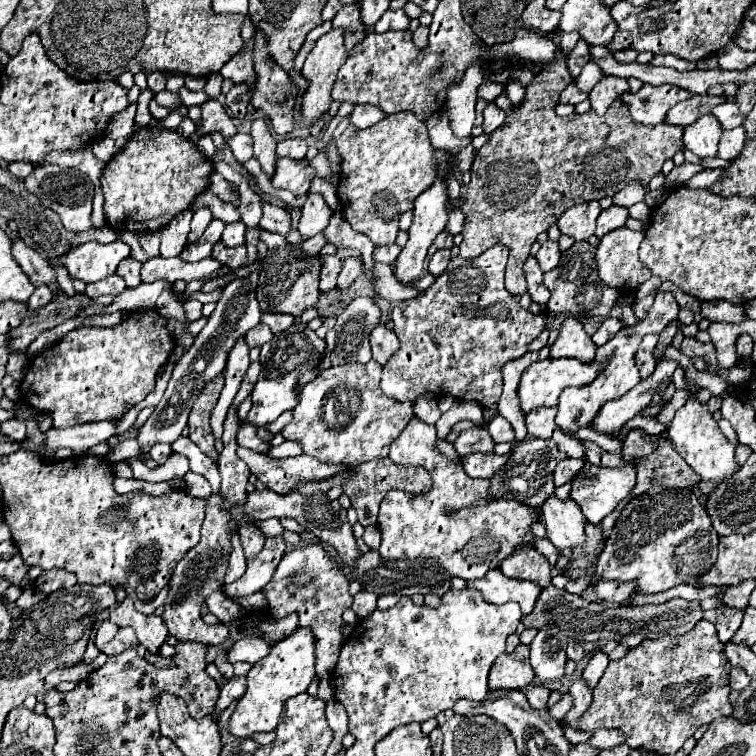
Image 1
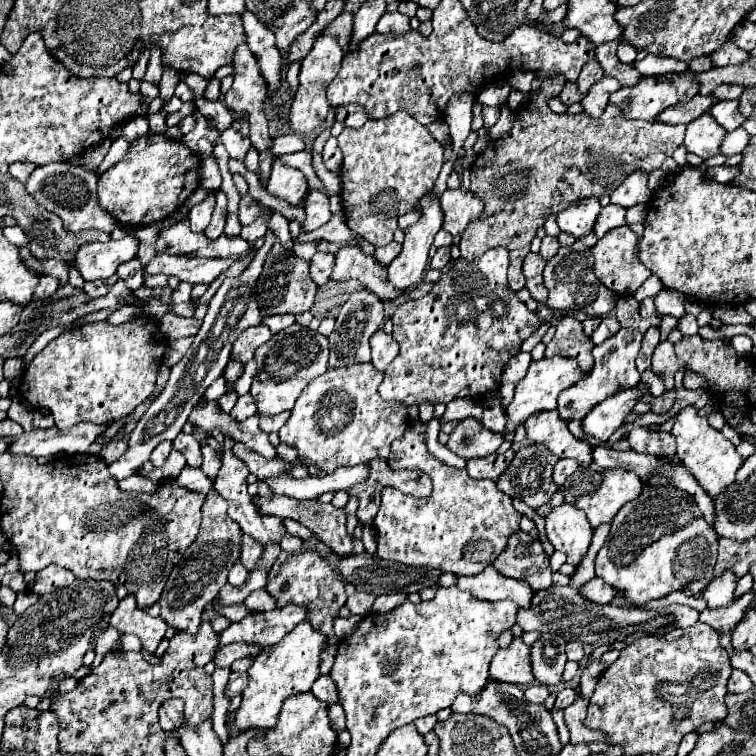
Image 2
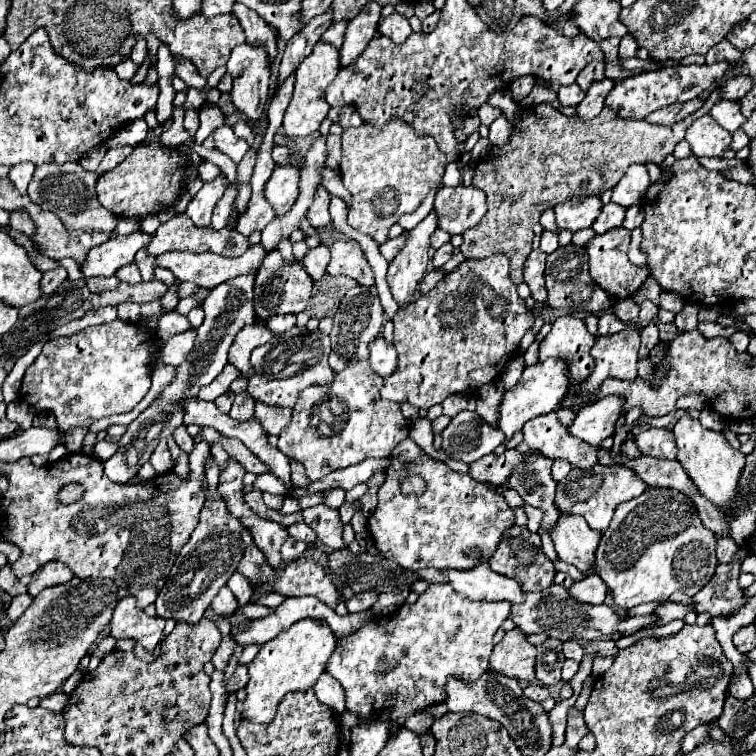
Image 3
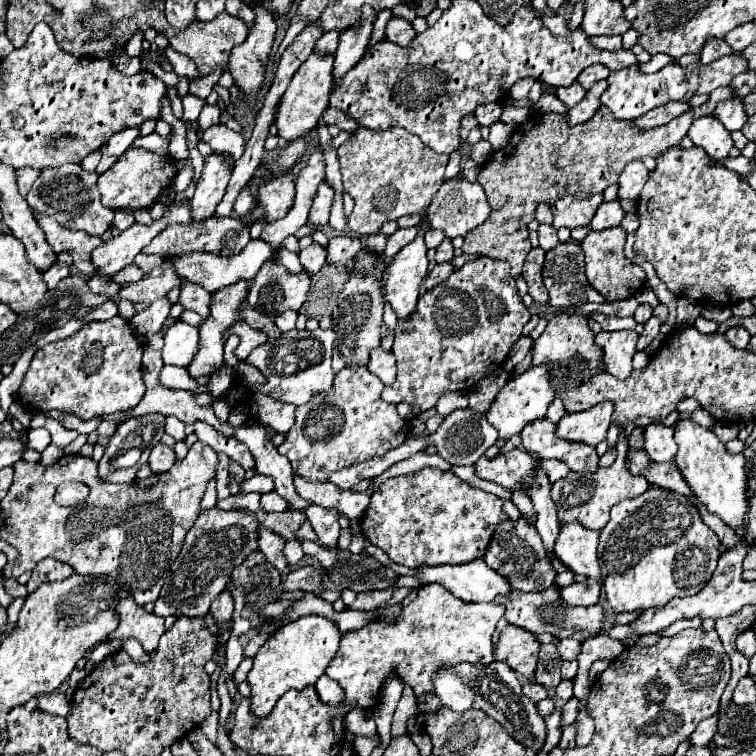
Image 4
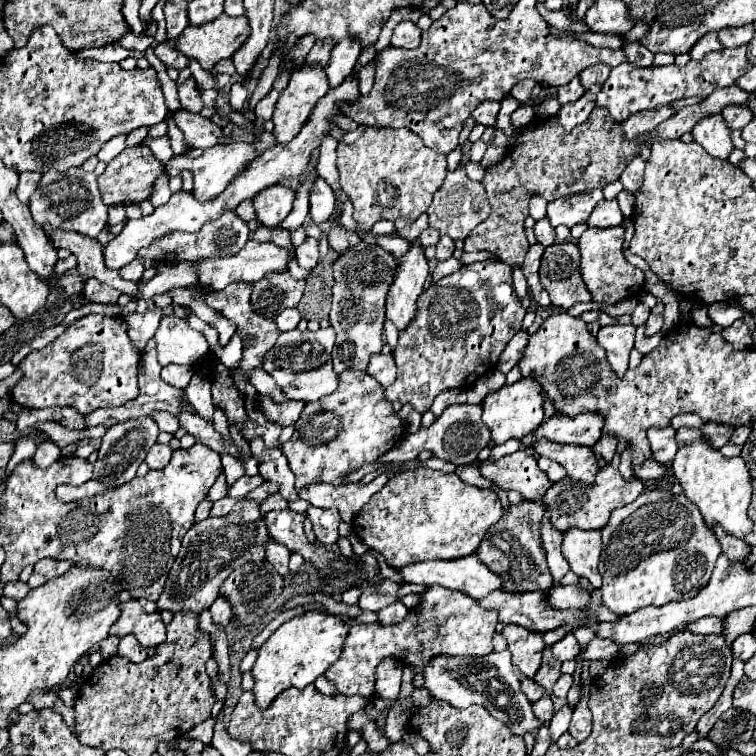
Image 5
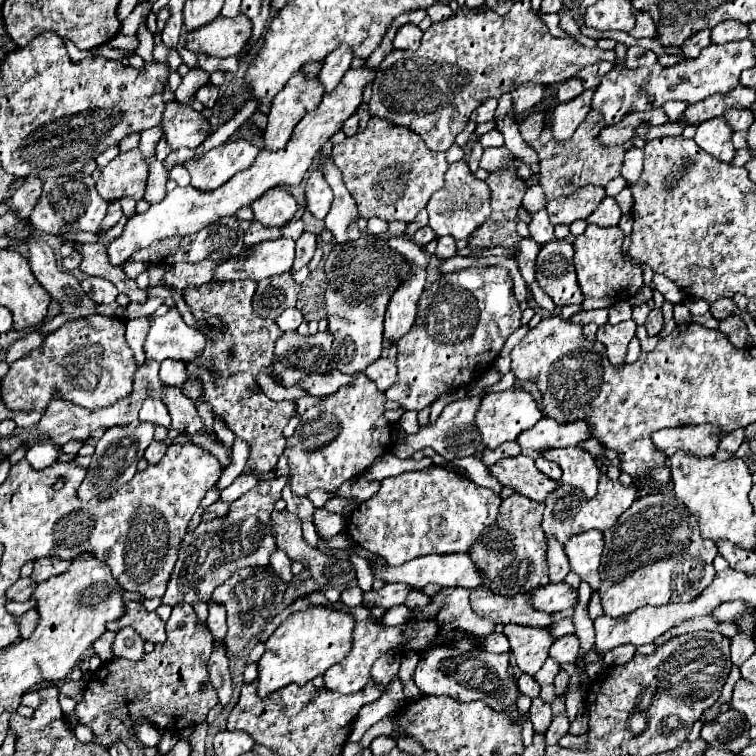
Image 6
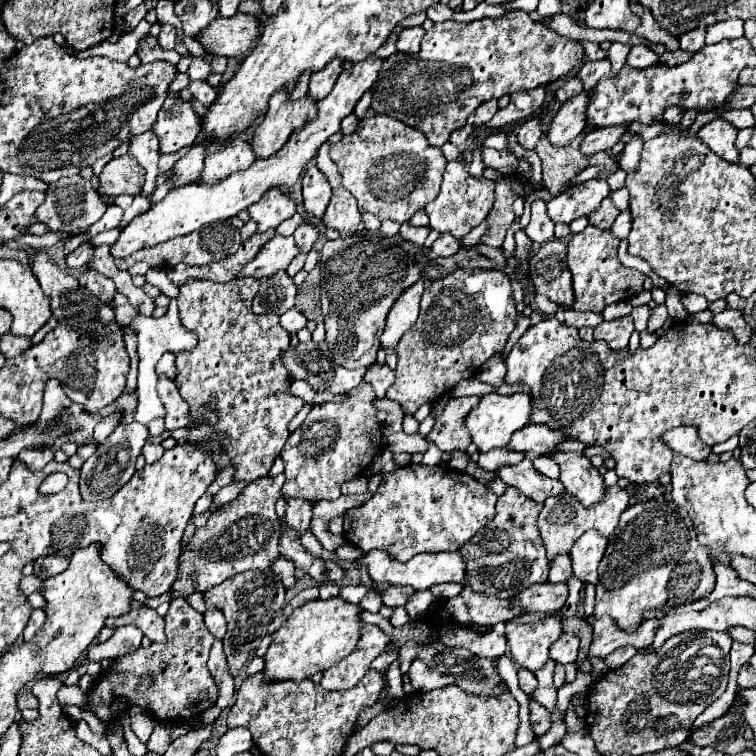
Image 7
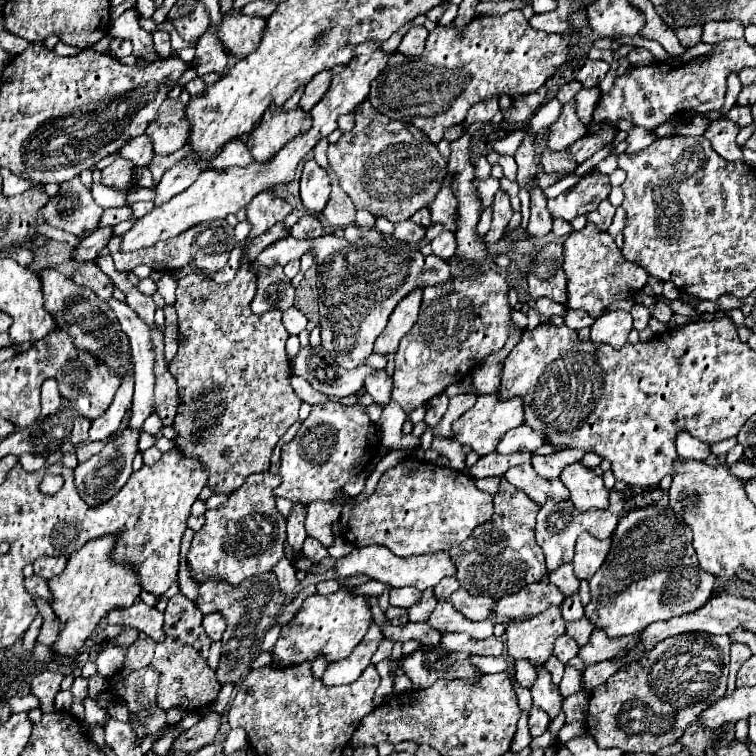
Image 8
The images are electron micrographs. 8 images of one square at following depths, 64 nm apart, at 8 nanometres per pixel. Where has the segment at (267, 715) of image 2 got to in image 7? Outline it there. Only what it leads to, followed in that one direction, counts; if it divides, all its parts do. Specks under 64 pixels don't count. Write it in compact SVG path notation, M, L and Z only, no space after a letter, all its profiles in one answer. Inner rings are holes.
M340 596L332 600L318 598L302 608L296 608L290 618L272 634L272 642L264 654L264 680L302 682L302 678L312 678L316 672L328 670L354 650L360 626L360 606L348 604Z

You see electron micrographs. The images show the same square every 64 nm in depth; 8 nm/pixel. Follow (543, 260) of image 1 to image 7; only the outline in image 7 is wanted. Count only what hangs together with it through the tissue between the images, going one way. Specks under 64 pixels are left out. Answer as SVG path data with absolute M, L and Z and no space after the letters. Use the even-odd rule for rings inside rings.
M534 200L532 202L532 220L524 230L532 242L544 244L554 238L554 222L546 214L546 202Z

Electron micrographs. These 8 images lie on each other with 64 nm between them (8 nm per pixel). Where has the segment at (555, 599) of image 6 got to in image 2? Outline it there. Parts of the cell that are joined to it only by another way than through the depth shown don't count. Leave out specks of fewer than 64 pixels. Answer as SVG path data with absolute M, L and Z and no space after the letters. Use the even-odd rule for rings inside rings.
M592 578L582 590L580 594L592 602L598 602L598 604L610 604L612 598L620 596L620 590L616 590L614 586L606 584L602 578Z

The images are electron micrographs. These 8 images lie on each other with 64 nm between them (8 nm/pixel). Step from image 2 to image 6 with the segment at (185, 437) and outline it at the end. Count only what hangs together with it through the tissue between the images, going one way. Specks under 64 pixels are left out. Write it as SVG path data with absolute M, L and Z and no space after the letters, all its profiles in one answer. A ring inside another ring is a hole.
M146 398L146 402L142 404L140 420L152 422L152 424L158 424L158 426L164 426L164 428L170 428L168 408L166 408L162 402L154 400L154 398Z

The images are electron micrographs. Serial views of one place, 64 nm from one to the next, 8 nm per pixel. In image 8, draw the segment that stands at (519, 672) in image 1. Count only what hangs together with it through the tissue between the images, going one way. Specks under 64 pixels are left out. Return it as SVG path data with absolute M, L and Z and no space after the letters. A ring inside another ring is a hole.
M558 606L528 620L510 622L506 626L506 650L512 660L530 660L530 664L542 666L552 656L554 640L566 632L564 624Z

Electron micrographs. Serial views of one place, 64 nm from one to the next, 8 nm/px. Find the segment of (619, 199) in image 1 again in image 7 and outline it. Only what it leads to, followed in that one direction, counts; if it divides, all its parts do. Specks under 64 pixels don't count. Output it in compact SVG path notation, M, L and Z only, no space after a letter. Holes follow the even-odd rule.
M632 136L632 140L626 144L622 158L620 158L620 168L630 174L638 168L640 162L640 154L642 154L642 138L640 136Z

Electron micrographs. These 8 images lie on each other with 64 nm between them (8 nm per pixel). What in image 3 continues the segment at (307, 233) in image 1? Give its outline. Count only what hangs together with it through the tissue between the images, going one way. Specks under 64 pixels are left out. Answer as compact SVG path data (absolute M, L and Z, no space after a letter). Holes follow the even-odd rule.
M318 186L316 188L316 194L314 194L314 202L310 204L308 214L306 214L310 226L314 226L316 230L318 228L324 228L330 222L328 202L330 202L330 194L324 190L324 186Z

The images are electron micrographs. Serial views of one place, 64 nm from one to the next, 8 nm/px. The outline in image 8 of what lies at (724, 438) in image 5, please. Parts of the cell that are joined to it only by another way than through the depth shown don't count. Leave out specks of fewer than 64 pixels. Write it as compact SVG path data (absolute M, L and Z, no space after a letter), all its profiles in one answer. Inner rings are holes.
M688 430L676 434L676 452L686 460L706 460L710 456L710 446L694 438Z

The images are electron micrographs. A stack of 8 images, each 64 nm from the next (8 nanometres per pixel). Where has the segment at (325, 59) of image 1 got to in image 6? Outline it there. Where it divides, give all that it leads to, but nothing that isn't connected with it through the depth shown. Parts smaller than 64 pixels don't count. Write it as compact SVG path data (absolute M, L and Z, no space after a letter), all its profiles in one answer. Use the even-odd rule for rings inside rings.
M304 72L292 74L290 82L286 82L286 86L274 96L272 110L268 114L268 128L264 130L266 148L278 150L286 146L294 126L306 112L318 108L322 94L324 86L316 76L308 78Z

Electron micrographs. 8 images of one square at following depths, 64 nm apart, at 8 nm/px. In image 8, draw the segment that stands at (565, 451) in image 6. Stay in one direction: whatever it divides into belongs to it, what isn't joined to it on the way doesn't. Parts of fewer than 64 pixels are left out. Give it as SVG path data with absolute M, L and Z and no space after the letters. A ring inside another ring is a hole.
M582 462L568 464L560 480L570 490L570 498L574 506L582 512L588 508L606 508L608 502L608 488L602 482L602 476L596 476L594 470L586 468Z

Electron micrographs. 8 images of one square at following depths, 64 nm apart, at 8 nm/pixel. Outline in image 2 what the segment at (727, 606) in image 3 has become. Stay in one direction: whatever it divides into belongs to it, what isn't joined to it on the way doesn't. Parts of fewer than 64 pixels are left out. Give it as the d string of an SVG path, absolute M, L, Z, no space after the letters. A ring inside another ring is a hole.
M722 574L722 578L714 578L704 590L704 600L708 602L708 608L722 608L732 604L734 588L736 588L736 578L732 574Z

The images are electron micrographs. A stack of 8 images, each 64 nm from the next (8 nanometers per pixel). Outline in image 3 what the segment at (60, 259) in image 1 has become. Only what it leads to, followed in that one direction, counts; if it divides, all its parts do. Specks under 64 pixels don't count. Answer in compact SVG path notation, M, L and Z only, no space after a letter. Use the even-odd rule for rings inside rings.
M138 230L130 236L116 236L100 246L94 246L86 254L86 260L80 264L82 276L84 278L112 276L118 268L130 264L134 260L134 254L140 248L144 248L148 242L150 242L150 234Z

